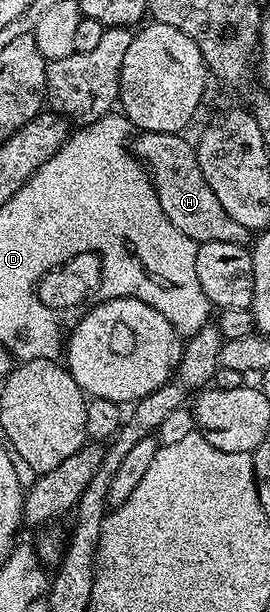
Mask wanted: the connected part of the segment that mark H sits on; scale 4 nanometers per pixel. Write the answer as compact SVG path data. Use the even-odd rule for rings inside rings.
M139 132L132 141L132 152L145 165L160 205L164 207L168 219L172 219L172 227L176 227L176 231L184 231L188 239L199 245L236 243L249 246L252 241L251 230L240 227L240 223L236 223L236 219L224 211L212 187L208 187L204 171L200 171L197 148L191 142L189 145L184 138L182 133Z

